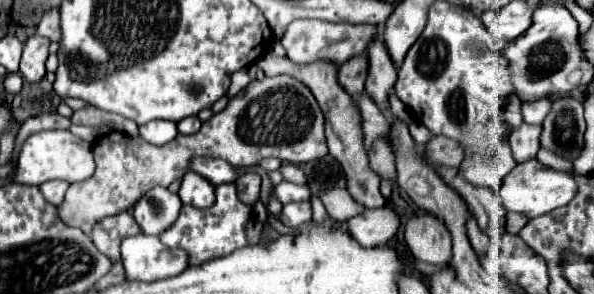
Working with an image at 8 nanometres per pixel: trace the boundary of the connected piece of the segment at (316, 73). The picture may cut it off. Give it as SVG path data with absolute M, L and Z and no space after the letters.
M266 55L258 61L258 67L266 71L266 75L280 75L286 73L290 77L296 77L302 81L310 91L314 93L318 105L324 111L326 117L326 139L328 139L328 149L330 155L342 165L346 173L346 187L356 203L362 207L380 207L386 205L386 199L380 193L380 175L374 173L368 165L368 153L364 147L364 133L362 133L362 117L358 115L358 105L352 95L348 95L342 85L338 83L338 65L330 61L314 61L306 65L296 65L288 57L276 57L276 55Z

